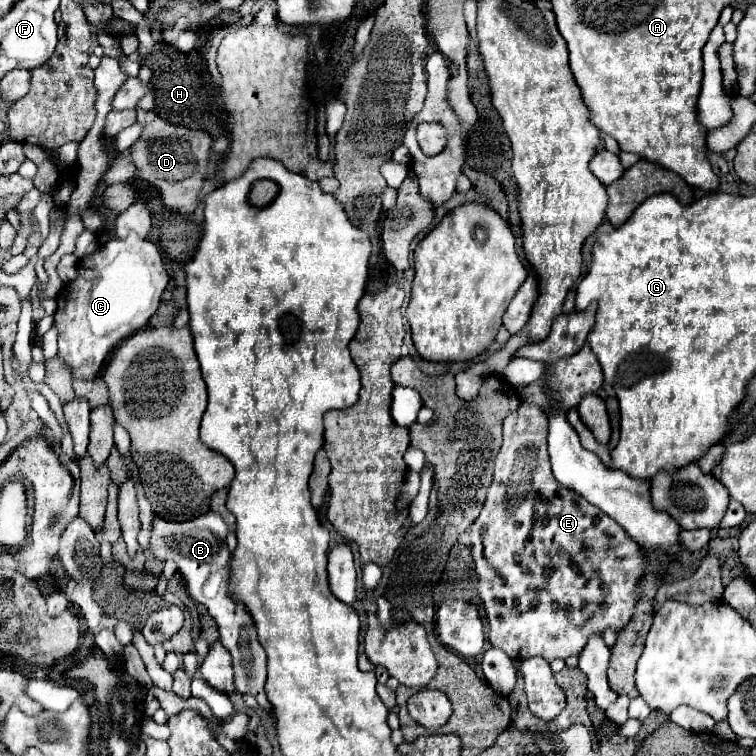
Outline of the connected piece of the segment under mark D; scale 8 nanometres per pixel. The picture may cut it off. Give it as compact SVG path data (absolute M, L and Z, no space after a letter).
M137 106L136 112L136 122L144 126L140 138L130 148L130 160L136 164L136 178L160 190L164 208L170 212L180 212L182 216L190 216L198 206L198 192L202 188L212 138L204 130L174 126L162 120L155 110L144 112Z

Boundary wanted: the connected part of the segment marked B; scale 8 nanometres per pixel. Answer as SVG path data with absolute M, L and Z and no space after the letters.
M206 512L198 516L192 522L168 522L154 514L154 520L150 524L150 550L154 558L160 562L174 562L178 566L178 572L188 584L190 596L204 604L210 612L210 616L216 620L220 630L222 644L230 650L232 662L234 662L234 686L242 694L252 694L258 704L266 710L270 710L270 702L264 694L264 682L266 682L266 652L262 650L256 628L252 618L240 604L234 604L228 596L228 560L230 552L226 546L226 534L228 526L216 512Z

